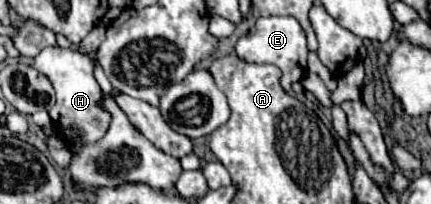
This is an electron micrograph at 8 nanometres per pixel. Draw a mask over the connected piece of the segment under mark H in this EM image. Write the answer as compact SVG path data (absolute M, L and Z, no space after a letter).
M45 48L33 62L33 66L51 80L57 92L57 104L51 110L51 120L55 124L71 126L83 132L83 136L75 138L75 150L85 144L97 142L107 132L107 126L111 122L111 116L101 106L103 92L93 76L93 60L95 56L85 56L81 52L73 52L65 48Z

